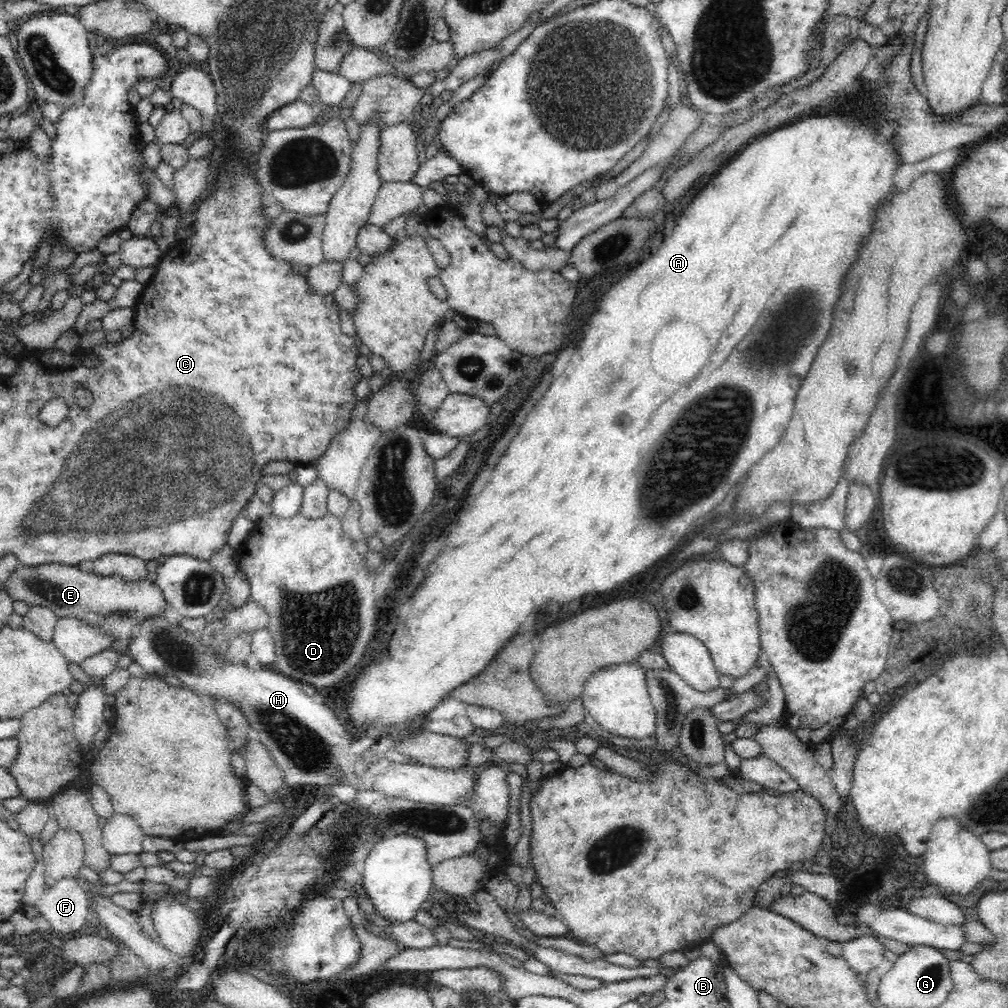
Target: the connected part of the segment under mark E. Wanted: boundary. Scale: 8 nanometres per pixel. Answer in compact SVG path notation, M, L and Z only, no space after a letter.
M45 564L37 567L19 565L17 572L1 589L14 601L26 601L28 605L48 607L57 619L74 617L98 629L100 635L112 637L112 645L119 648L117 641L128 642L142 621L169 612L164 593L150 581L126 581L119 576L100 576L85 573L74 565Z

